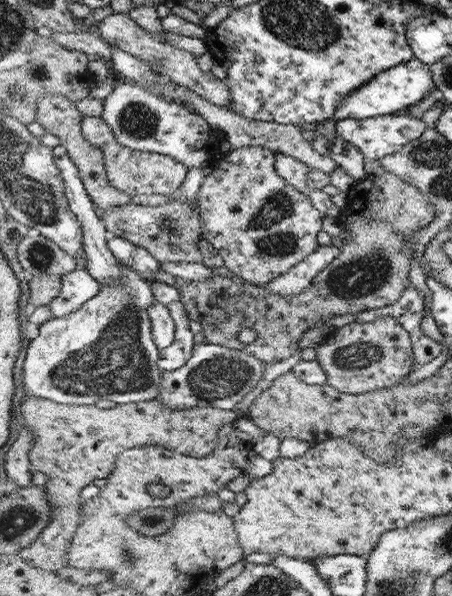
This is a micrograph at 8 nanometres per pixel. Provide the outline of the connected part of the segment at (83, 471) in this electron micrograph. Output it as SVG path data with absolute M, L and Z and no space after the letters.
M27 395L22 403L26 425L36 435L30 451L33 466L51 478L47 485L55 509L53 520L42 536L20 556L29 565L55 573L70 566L67 554L83 517L82 490L98 478L109 478L117 467L119 454L134 447L157 444L194 457L205 457L217 445L220 428L238 415L233 409L194 407L175 409L158 399L102 409L95 405L59 403Z

